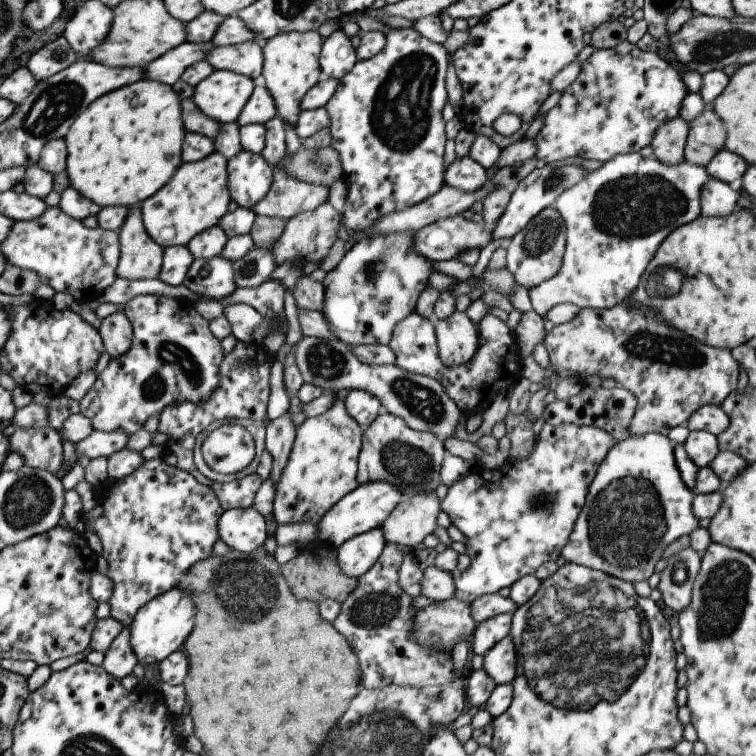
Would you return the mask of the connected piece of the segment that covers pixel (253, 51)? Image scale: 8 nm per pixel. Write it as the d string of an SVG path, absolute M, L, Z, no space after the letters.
M255 41L224 47L212 46L204 57L216 71L233 71L250 79L261 74L263 59L261 44Z

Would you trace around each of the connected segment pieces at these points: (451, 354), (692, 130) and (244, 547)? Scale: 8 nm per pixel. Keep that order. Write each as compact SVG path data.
M455 310L447 318L434 320L433 323L438 357L445 367L458 367L460 364L465 364L475 354L478 331L463 311Z
M710 106L688 122L684 160L704 167L712 156L724 148L726 130L721 119Z
M252 506L224 510L216 527L218 538L241 554L257 550L267 537L264 518Z

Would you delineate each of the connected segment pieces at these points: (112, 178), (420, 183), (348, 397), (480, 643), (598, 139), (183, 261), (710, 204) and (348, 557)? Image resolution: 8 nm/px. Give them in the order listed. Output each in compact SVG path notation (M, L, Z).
M141 78L88 104L72 120L63 138L66 146L64 170L70 186L100 207L139 206L142 200L155 194L182 163L180 148L186 130L182 123L180 102L179 95L169 85Z
M391 29L385 36L385 44L375 56L368 59L357 61L353 68L347 74L344 74L339 80L337 88L333 91L331 98L324 104L324 109L327 111L330 123L330 147L334 148L339 155L339 160L342 166L342 177L345 180L346 194L343 204L343 213L340 215L341 224L345 228L345 232L349 235L352 233L360 233L369 229L370 226L378 220L379 217L385 216L393 211L402 211L407 207L419 204L422 200L435 194L444 184L442 172L444 171L443 153L444 144L446 143L444 120L441 115L441 109L447 102L447 97L444 87L444 76L447 64L448 52L442 44L434 43L432 40L423 38L415 29Z
M353 389L344 393L344 407L361 430L366 429L367 425L371 424L371 421L375 420L375 417L383 411L379 400L361 389Z
M498 614L475 626L471 635L471 650L482 656L494 644L509 635L512 614Z
M626 40L621 41L619 44L616 44L614 47L608 49L595 49L589 55L589 58L580 62L580 71L575 77L575 80L573 80L573 82L571 82L565 90L562 90L561 97L559 98L557 104L546 112L547 114L543 120L540 132L538 132L533 139L536 146L536 157L545 164L555 160L563 160L563 158L573 158L573 156L579 156L579 158L585 158L585 160L591 159L605 162L615 155L637 153L638 150L641 150L643 147L650 144L655 129L659 125L662 125L663 123L678 116L681 101L686 97L687 93L688 92L686 91L685 85L683 84L679 73L675 70L675 68L669 65L667 61L659 58L659 55L655 51L639 50L634 44L631 44Z
M173 245L162 249L162 263L158 279L171 286L180 285L185 278L193 258L183 245Z
M709 179L700 192L700 215L724 217L737 208L739 190L732 190L726 182Z
M379 527L355 535L336 548L337 566L342 570L345 576L357 579L375 564L375 561L379 558L379 554L381 554L386 543Z

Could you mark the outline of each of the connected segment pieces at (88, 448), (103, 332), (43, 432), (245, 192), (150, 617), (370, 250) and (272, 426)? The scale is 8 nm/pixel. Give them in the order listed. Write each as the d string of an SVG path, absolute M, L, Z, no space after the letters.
M91 431L89 436L74 444L76 452L76 462L81 454L89 459L97 457L106 458L114 452L125 449L127 436L121 431Z
M121 310L102 318L96 329L110 359L119 358L127 352L132 339L132 328L130 320Z
M49 426L15 428L8 436L10 452L18 452L24 465L51 474L62 466L62 440L59 432Z
M239 151L226 162L226 183L230 200L251 209L269 190L272 167L261 155Z
M175 586L154 596L133 615L128 624L130 649L136 660L144 664L145 658L153 658L157 663L173 651L183 648L182 644L191 632L194 623L194 600L189 591Z
M395 231L387 234L375 233L363 237L344 252L337 265L320 275L324 297L321 314L331 329L332 336L343 341L349 348L357 345L387 345L394 326L408 314L415 312L417 299L425 287L427 278L434 272L434 261L418 255L413 248L417 231Z
M281 416L267 421L264 449L272 458L269 477L273 483L278 481L290 453L296 428L291 423L291 416Z

